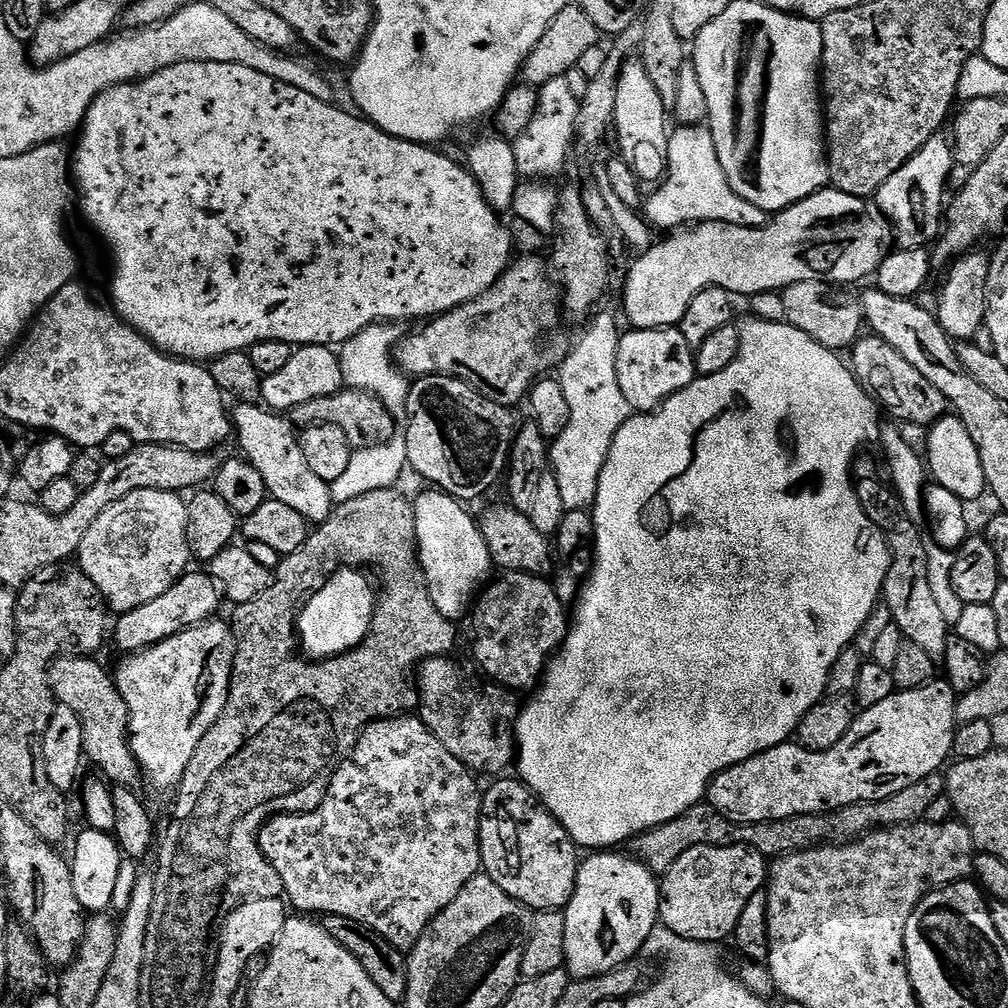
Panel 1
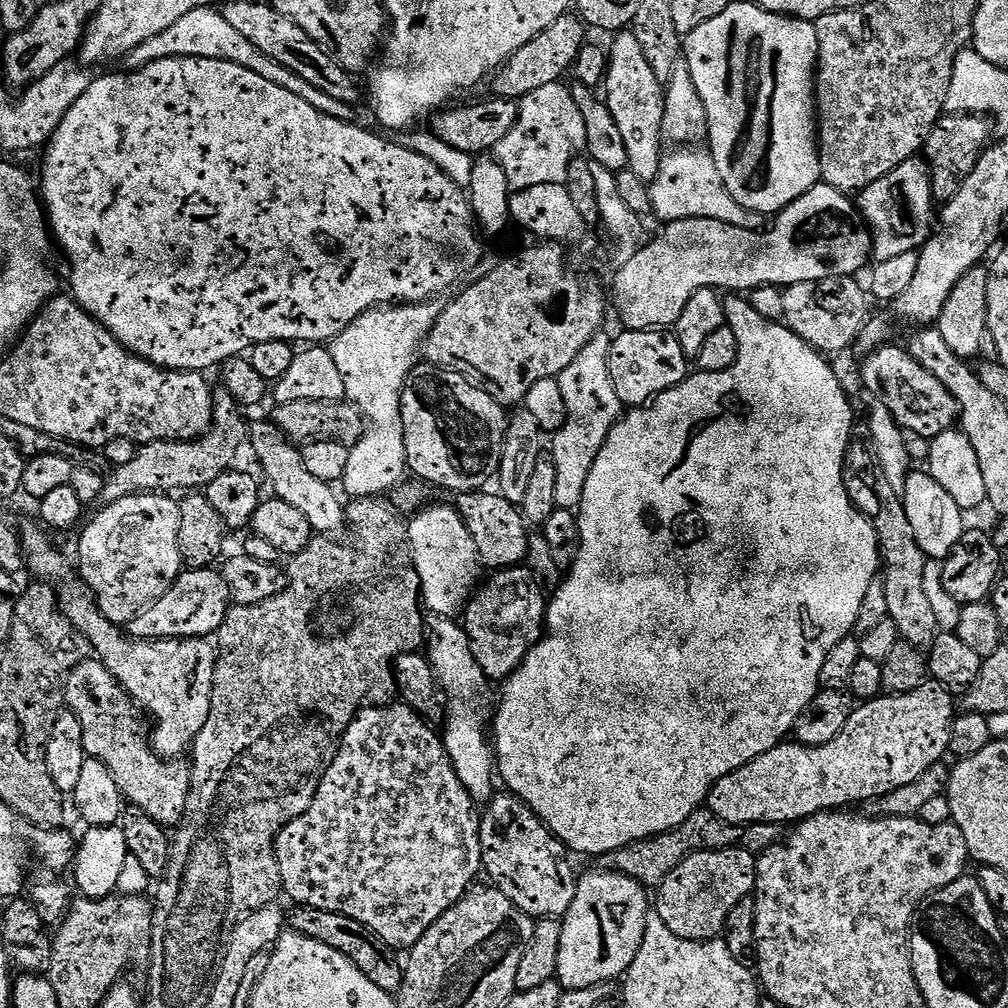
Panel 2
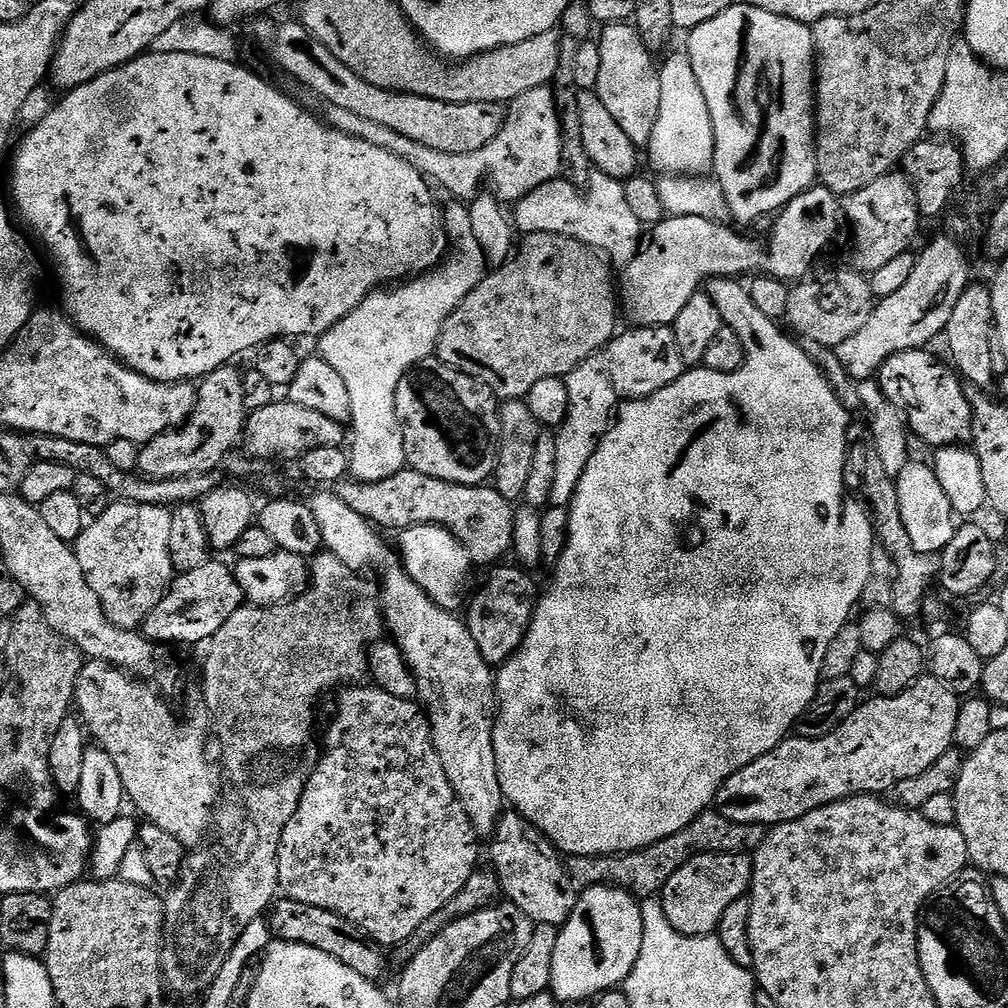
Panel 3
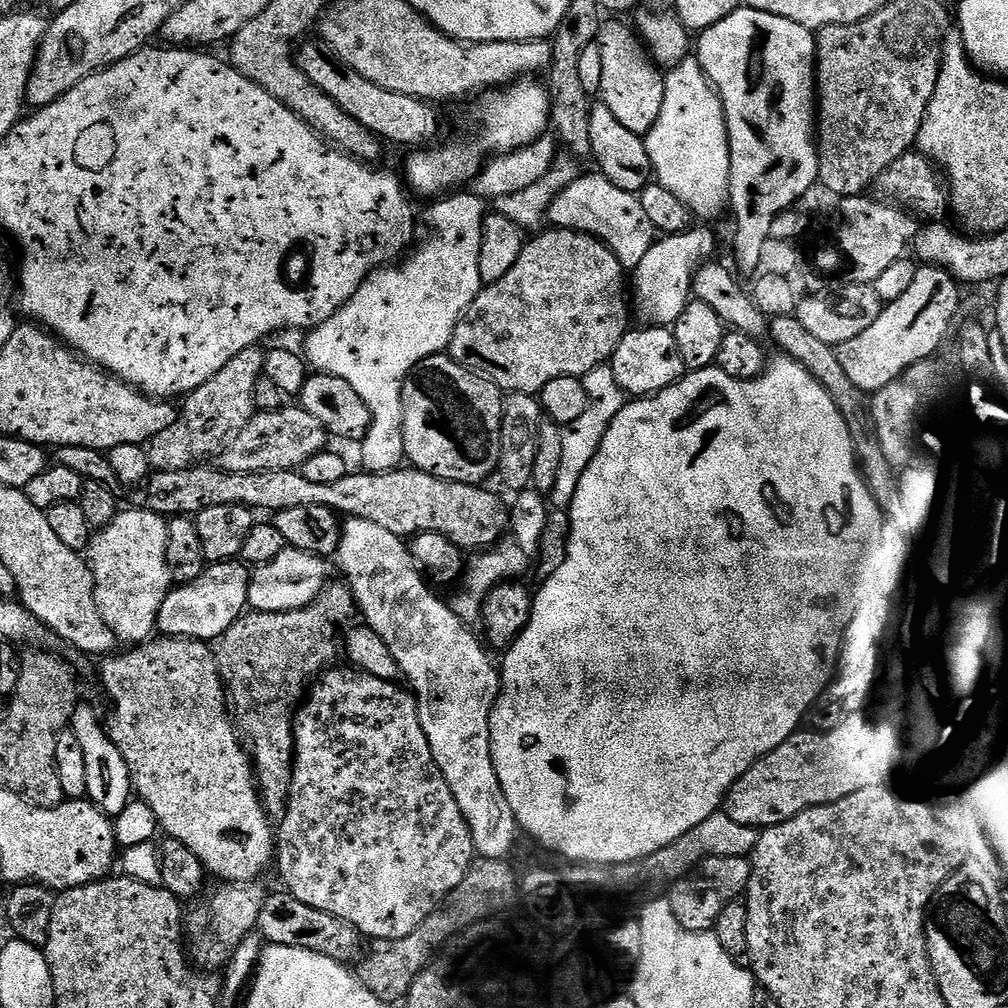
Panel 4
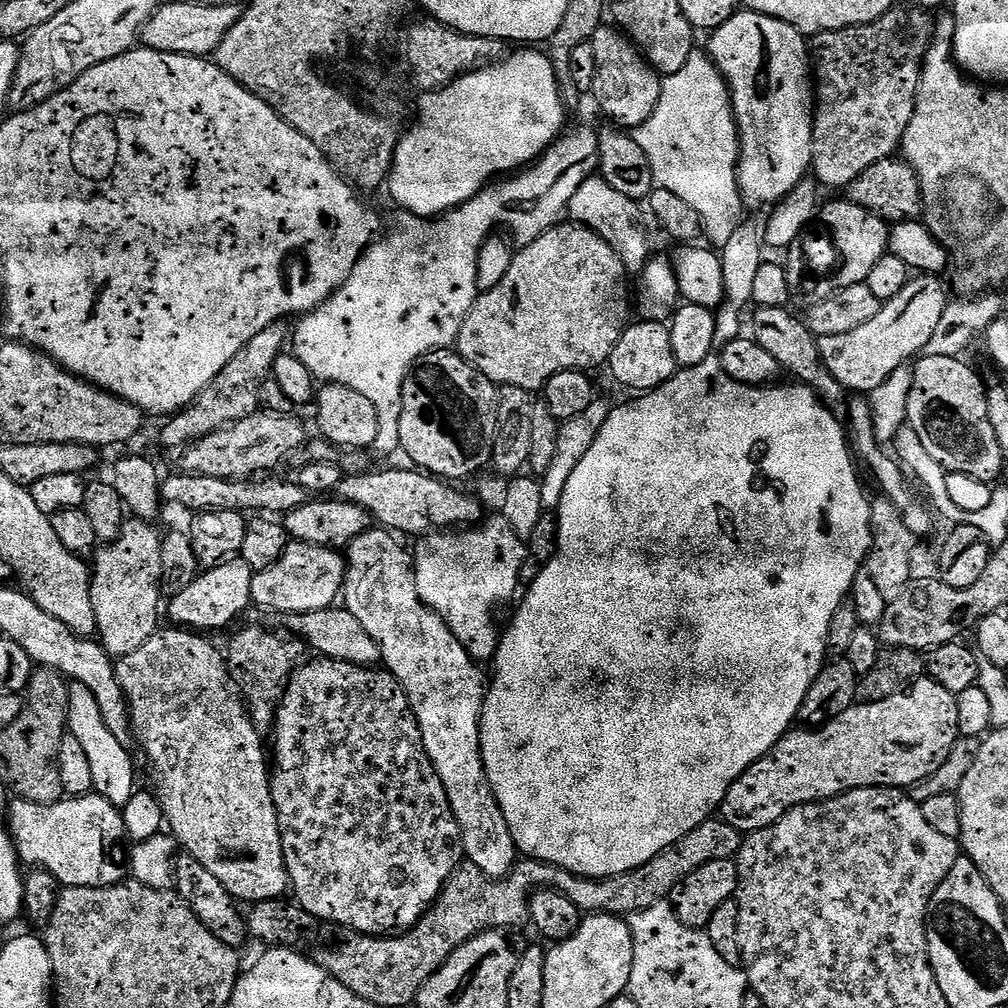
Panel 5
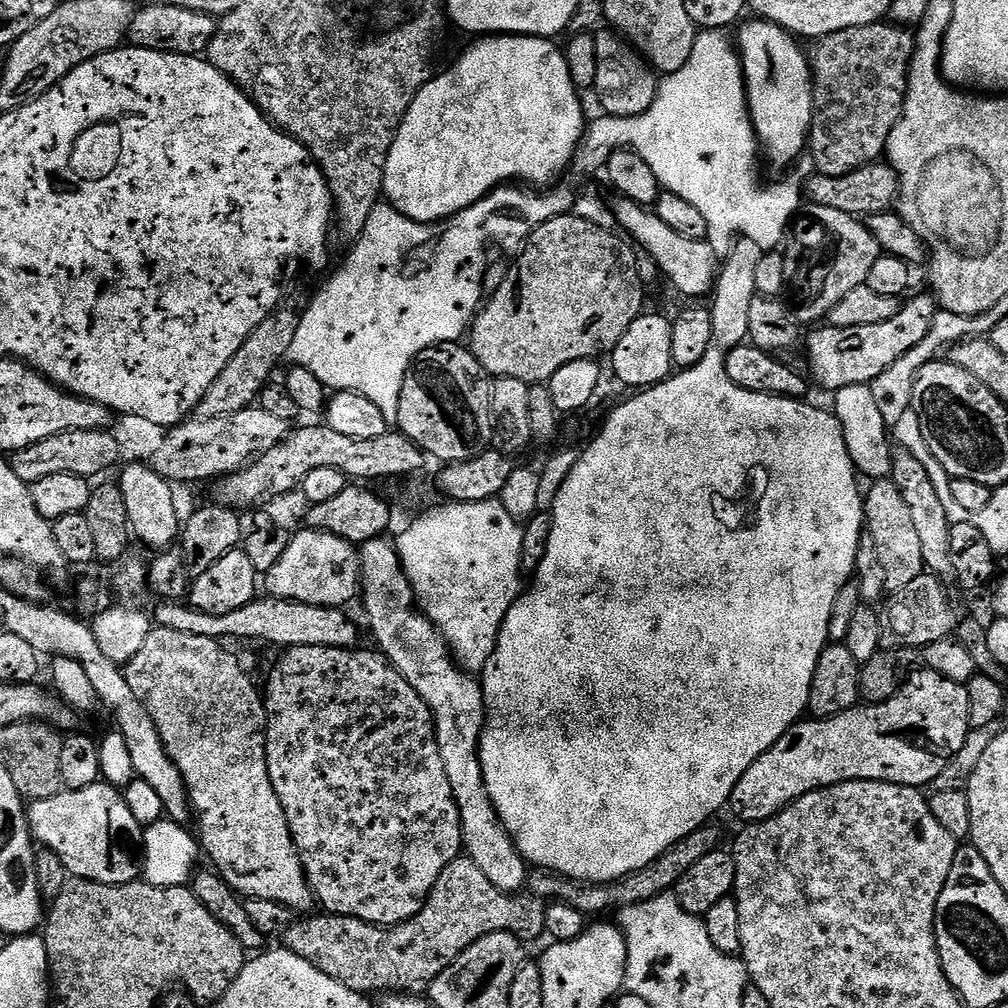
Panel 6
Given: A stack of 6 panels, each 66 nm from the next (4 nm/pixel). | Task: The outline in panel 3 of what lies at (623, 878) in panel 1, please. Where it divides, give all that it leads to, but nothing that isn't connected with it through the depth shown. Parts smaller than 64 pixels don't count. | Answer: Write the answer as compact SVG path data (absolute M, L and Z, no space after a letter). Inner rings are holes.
M594 886L585 888L577 895L574 914L558 931L558 947L552 955L551 993L561 1005L580 1004L583 1000L593 998L619 989L634 970L634 962L638 962L638 954L642 950L642 910L641 901L611 886Z

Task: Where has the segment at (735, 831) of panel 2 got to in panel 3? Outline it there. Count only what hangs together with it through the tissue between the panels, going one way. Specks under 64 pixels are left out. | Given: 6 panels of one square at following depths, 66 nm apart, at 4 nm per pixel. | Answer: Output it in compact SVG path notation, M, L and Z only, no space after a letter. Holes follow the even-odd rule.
M709 810L703 812L690 826L678 830L678 834L670 834L670 838L662 838L662 842L654 842L636 852L622 852L614 856L568 856L566 867L573 884L577 889L594 886L611 886L637 898L656 898L663 893L666 882L674 878L674 874L690 858L706 854L747 853L760 847L766 835L762 824L732 824L730 818L721 812Z

